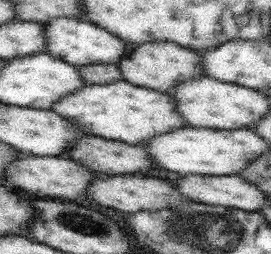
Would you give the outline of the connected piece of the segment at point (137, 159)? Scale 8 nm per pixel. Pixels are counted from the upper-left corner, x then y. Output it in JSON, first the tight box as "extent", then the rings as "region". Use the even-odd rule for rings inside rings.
{"extent":[67,135,152,176],"region":[[[82,135],[67,152],[67,159],[85,165],[102,176],[145,174],[151,170],[152,158],[141,145],[128,145],[97,136]]]}

